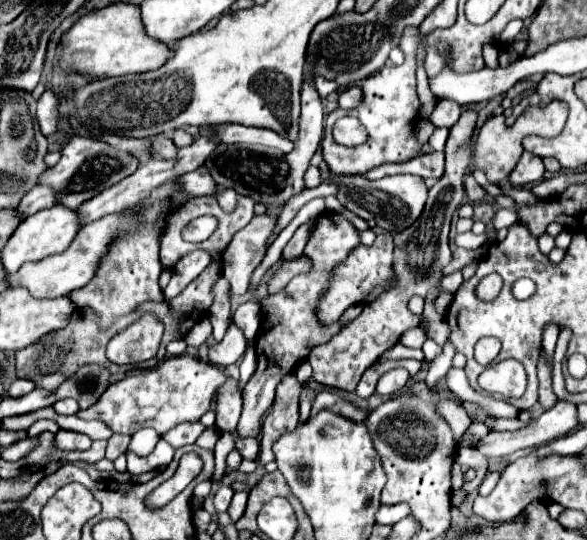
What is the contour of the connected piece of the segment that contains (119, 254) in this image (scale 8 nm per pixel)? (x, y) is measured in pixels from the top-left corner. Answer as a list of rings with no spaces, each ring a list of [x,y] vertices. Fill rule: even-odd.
[[[151,223],[139,225],[123,235],[119,235],[107,255],[103,255],[95,277],[91,283],[79,291],[67,293],[67,297],[77,307],[91,307],[99,315],[99,327],[109,329],[117,317],[129,315],[145,301],[163,301],[163,291],[159,287],[159,275],[163,267],[159,263],[159,237]]]

